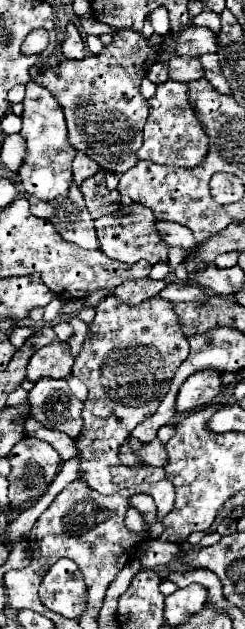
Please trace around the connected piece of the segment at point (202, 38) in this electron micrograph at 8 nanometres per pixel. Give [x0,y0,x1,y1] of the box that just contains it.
[176,25,218,57]

